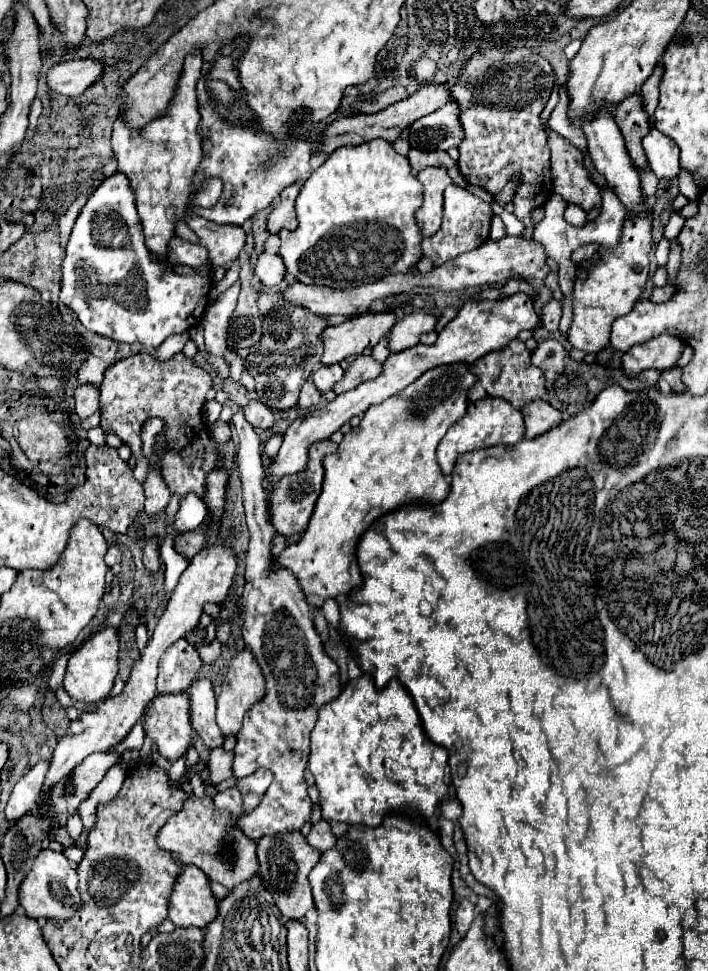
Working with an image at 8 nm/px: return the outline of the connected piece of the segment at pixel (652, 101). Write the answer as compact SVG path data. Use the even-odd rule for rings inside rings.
M662 63L656 65L654 73L650 75L650 79L646 81L646 85L642 85L640 93L642 93L642 105L644 105L644 111L648 115L654 113L656 109L656 103L658 103L658 81L660 81L660 75L662 75Z

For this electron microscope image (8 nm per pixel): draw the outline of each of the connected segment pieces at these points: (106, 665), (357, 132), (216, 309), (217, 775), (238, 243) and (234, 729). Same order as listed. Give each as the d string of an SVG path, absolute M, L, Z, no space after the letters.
M102 625L96 633L92 633L84 645L80 649L76 649L70 659L68 659L68 667L66 667L66 677L64 677L64 689L70 697L78 699L78 701L100 701L106 699L116 673L118 673L118 647L120 643L120 633L118 627L110 627L110 625Z
M430 83L430 85L422 85L414 95L406 97L404 101L398 101L374 115L356 115L356 117L340 117L336 119L324 133L324 145L320 147L320 151L326 151L326 153L332 153L336 151L338 147L342 145L362 145L366 141L372 141L376 137L380 139L386 139L388 143L396 141L402 133L402 129L406 129L412 121L428 115L428 113L434 113L438 109L442 109L444 105L448 103L454 103L454 99L450 99L450 83Z
M234 283L228 291L224 291L216 301L212 301L206 307L206 313L202 317L204 347L206 347L208 353L226 359L228 371L230 371L228 379L234 385L242 385L240 375L244 371L244 361L228 345L228 325L230 325L232 311L236 309L238 293L240 293L240 283Z
M212 749L210 751L210 781L212 785L218 785L232 777L232 759L234 753L228 753L224 749Z
M198 215L188 217L186 223L206 245L210 265L228 267L240 255L246 241L246 231L240 225L218 225Z
M250 649L240 651L230 663L228 675L222 683L222 693L218 697L216 721L226 737L240 733L244 715L256 701L264 697L264 693L260 665L256 663Z

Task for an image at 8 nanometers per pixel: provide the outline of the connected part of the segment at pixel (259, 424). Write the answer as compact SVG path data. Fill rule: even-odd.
M250 401L244 407L244 415L252 423L252 427L256 427L260 431L268 431L274 425L274 413L260 401Z

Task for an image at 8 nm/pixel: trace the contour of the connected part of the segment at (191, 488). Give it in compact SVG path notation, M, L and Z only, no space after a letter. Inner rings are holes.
M138 353L108 367L100 385L100 427L106 433L118 435L132 449L132 457L136 459L134 477L140 483L146 481L146 475L152 469L158 469L172 495L184 499L188 493L194 493L206 501L206 479L210 471L222 469L230 479L234 473L236 443L232 439L226 443L216 443L206 421L202 419L202 407L210 389L210 373L194 365L194 361L184 353L176 353L168 361L158 361L150 353ZM148 417L160 417L166 425L166 431L158 435L154 463L146 461L140 441L140 427Z

